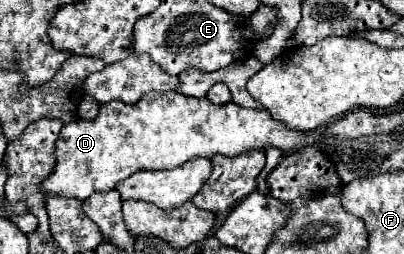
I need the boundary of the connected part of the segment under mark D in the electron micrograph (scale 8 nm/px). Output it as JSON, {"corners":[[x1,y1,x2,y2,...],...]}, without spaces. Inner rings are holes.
{"corners":[[150,92,144,94,136,104,124,102,110,102,100,106,100,112,94,120,86,122,72,122,66,124,60,132,56,142,56,166,54,174,42,184,46,196,66,196,66,198,80,198,86,200,94,192,110,192,116,188,118,182,126,180,128,176,142,172,142,170,172,170,192,158,212,158,216,154,222,156,238,156,252,150,266,150,278,148,282,154,290,154,306,146,308,132,292,130,282,122,274,120,266,110,244,108,234,102,226,102,222,106,204,98,186,98,178,92]]}

